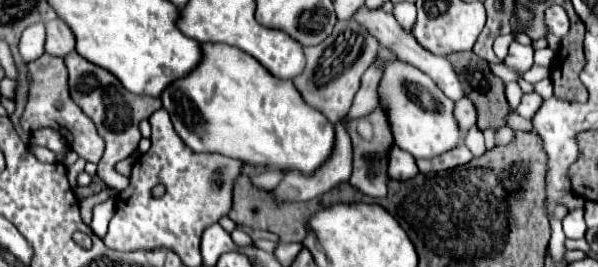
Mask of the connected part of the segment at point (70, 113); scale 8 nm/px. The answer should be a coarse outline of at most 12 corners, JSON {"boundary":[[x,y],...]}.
{"boundary":[[63,59],[27,63],[23,131],[57,129],[99,163],[105,143],[71,101]]}

